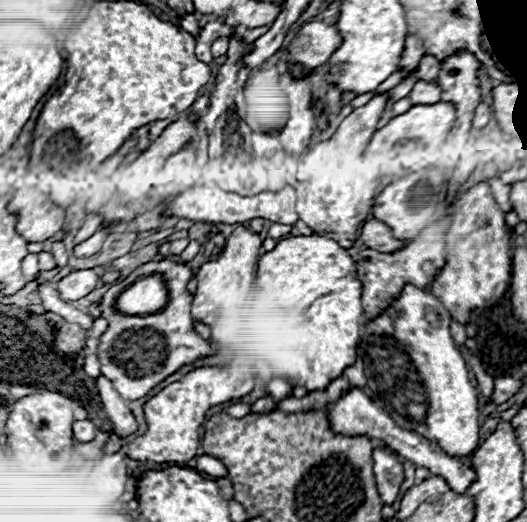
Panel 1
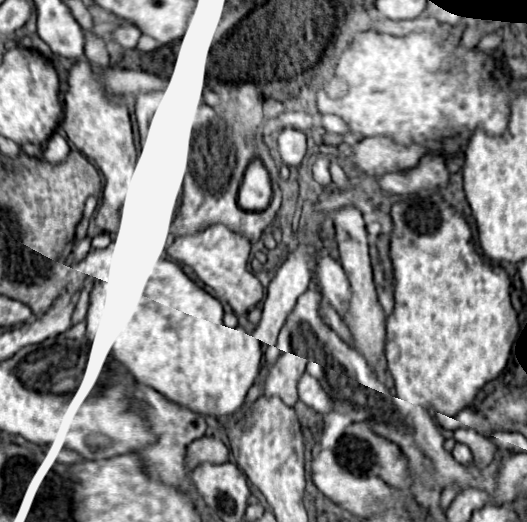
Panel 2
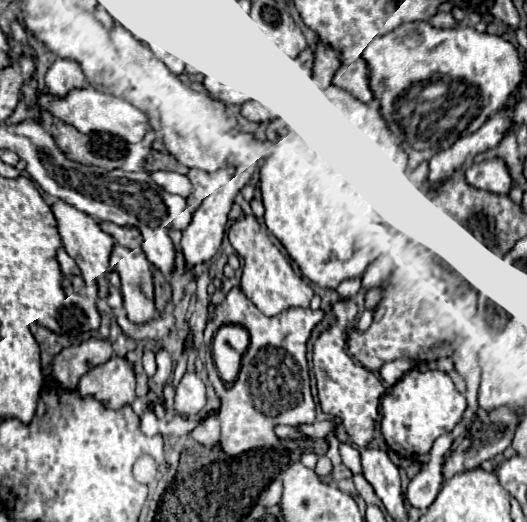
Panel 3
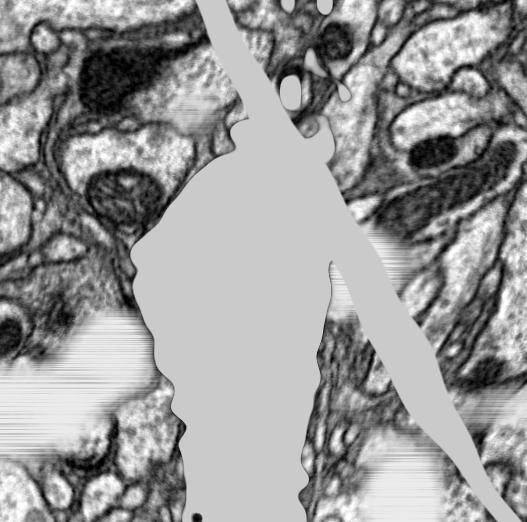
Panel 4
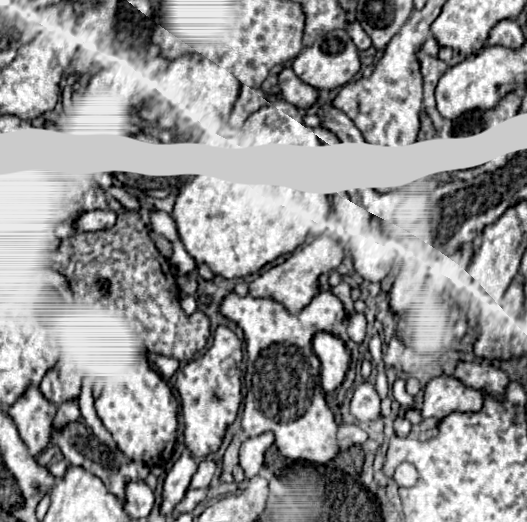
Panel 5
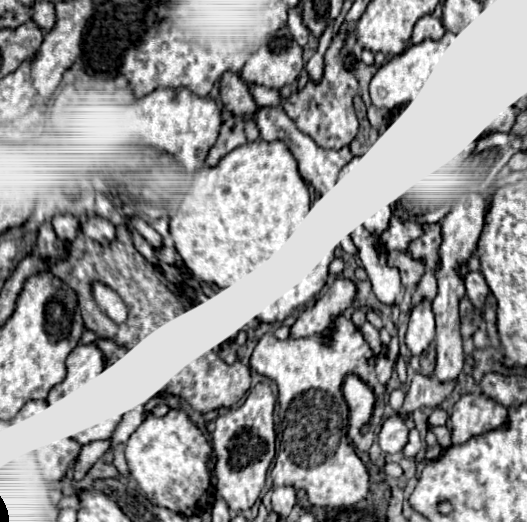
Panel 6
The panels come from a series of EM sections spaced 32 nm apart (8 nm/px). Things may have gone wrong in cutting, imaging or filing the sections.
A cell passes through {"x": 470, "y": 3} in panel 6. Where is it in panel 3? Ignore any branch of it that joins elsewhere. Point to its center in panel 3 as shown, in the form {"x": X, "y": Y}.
{"x": 12, "y": 78}

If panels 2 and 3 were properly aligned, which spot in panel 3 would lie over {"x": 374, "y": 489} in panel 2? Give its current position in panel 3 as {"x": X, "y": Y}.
{"x": 82, "y": 118}

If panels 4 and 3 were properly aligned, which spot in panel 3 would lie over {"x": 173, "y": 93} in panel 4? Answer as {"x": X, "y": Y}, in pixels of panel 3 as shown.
{"x": 372, "y": 20}

